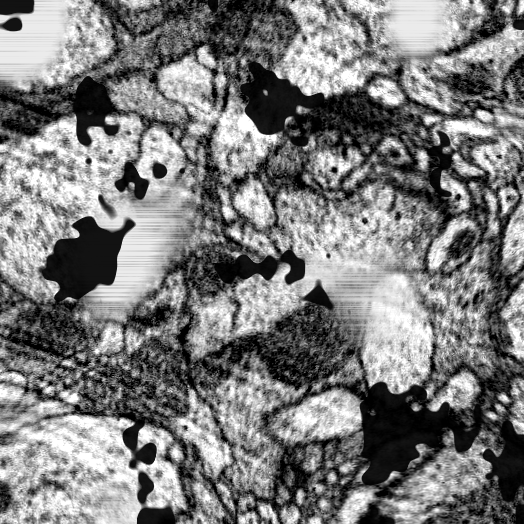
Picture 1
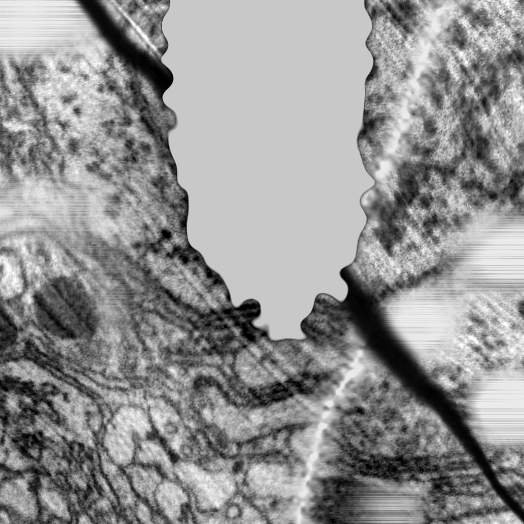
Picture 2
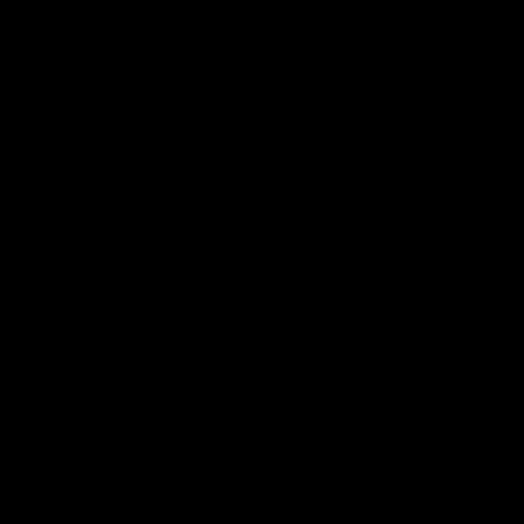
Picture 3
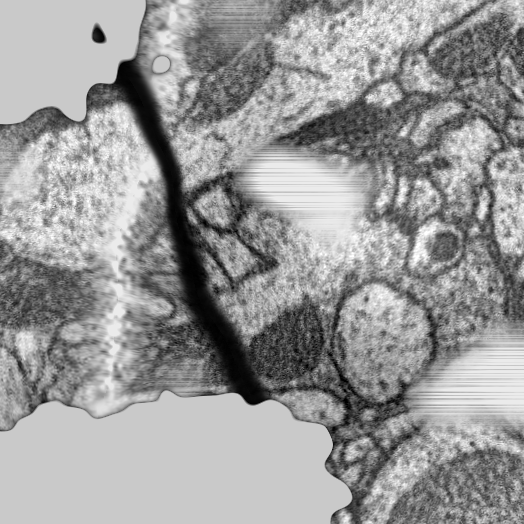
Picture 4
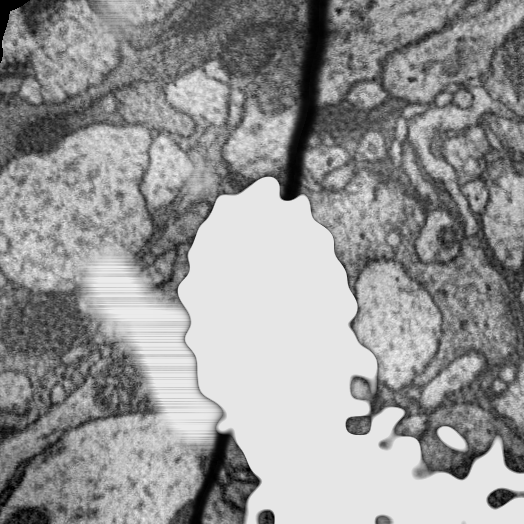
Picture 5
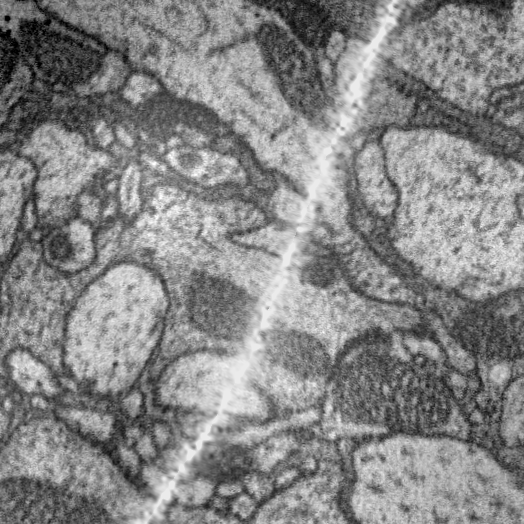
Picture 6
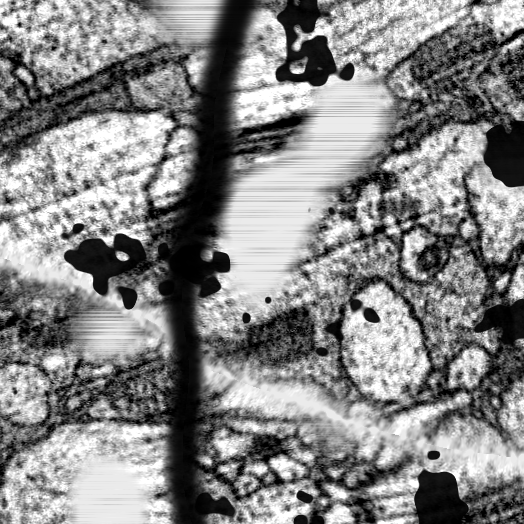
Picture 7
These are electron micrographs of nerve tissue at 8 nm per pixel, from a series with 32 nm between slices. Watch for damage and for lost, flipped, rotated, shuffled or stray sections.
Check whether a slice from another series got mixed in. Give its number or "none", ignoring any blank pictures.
2

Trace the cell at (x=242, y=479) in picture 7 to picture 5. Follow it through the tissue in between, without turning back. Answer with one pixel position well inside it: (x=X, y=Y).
(x=240, y=495)

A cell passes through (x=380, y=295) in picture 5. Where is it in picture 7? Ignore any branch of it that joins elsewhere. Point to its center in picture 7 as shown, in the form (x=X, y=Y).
(x=382, y=347)

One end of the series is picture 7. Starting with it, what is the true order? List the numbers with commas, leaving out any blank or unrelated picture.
7, 6, 4, 1, 5

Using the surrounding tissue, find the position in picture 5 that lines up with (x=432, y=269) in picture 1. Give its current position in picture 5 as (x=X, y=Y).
(x=425, y=261)

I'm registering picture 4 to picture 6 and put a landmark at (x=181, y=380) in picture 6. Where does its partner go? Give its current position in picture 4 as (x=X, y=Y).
(x=318, y=409)

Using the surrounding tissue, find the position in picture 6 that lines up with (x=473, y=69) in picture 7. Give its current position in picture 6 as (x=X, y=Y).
(x=37, y=65)

